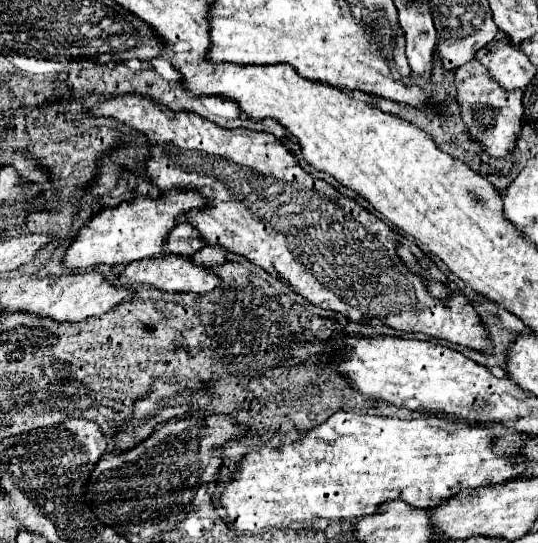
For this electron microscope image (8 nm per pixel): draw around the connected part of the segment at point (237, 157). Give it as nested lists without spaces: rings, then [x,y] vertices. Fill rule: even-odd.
[[[118,95],[110,101],[98,103],[92,109],[92,115],[114,117],[148,137],[152,145],[152,159],[148,159],[146,175],[162,193],[170,189],[204,189],[204,195],[212,203],[206,209],[190,211],[188,221],[210,245],[220,245],[230,253],[246,257],[272,277],[284,281],[298,295],[308,299],[308,303],[342,313],[354,323],[374,327],[382,323],[398,331],[424,333],[434,339],[444,339],[454,345],[464,345],[484,355],[492,355],[494,345],[488,337],[488,331],[476,309],[462,295],[462,291],[458,291],[456,283],[446,281],[446,275],[428,257],[422,257],[422,269],[428,273],[430,267],[430,277],[446,283],[446,287],[454,293],[446,303],[432,299],[424,287],[424,281],[410,273],[396,255],[396,243],[400,243],[404,237],[326,181],[306,173],[288,147],[282,145],[274,135],[252,129],[222,129],[198,117],[196,113],[174,113],[142,95]],[[274,181],[286,181],[288,187],[272,187]]]

